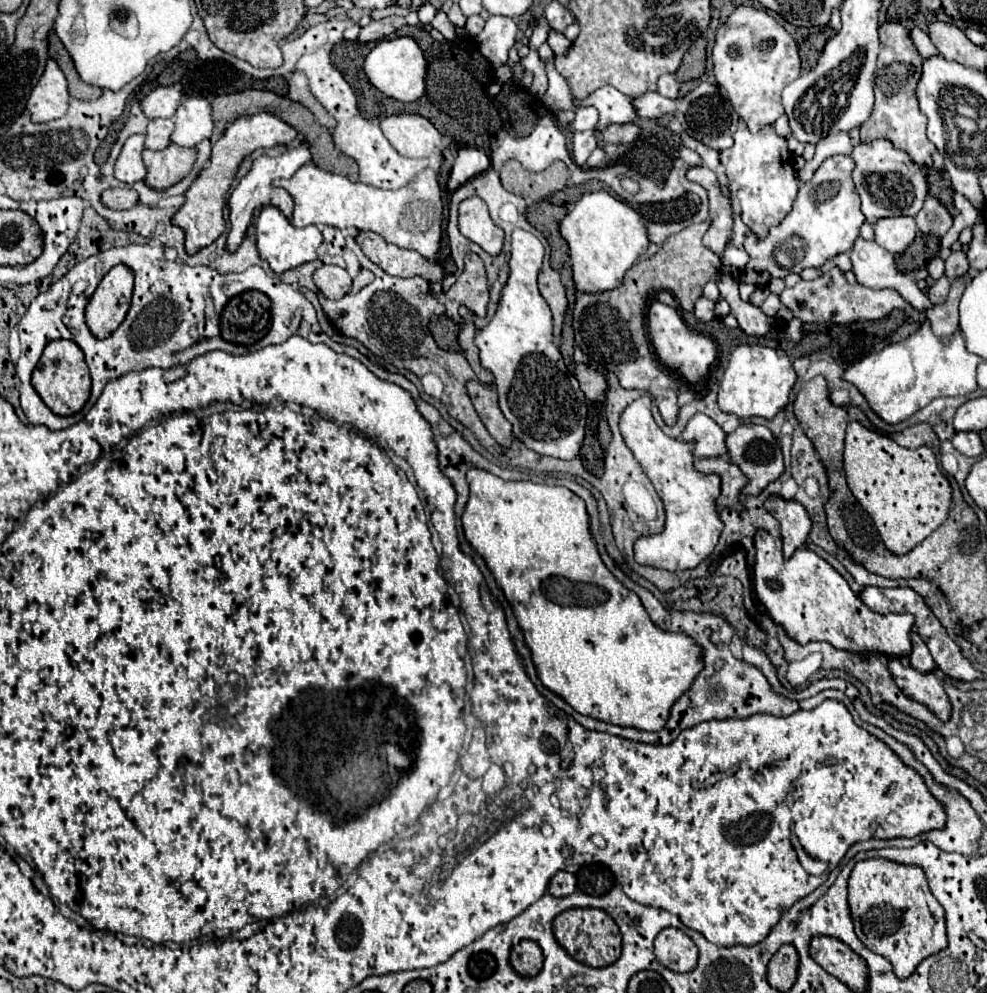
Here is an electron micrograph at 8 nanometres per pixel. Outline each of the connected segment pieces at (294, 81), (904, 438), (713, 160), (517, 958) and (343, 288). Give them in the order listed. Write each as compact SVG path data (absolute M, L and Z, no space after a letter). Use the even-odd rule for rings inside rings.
M293 71L291 81L289 81L289 95L287 95L287 97L289 97L291 101L301 103L303 107L307 107L323 127L331 129L331 127L335 125L335 121L327 115L327 111L325 111L325 109L317 103L317 99L309 93L305 73L301 73L301 71Z
M917 423L917 425L907 427L901 433L893 433L893 441L907 449L917 449L923 445L931 447L933 451L939 449L939 439L937 439L935 431L931 429L931 425L927 425L927 423Z
M681 135L681 139L683 139L683 145L687 145L689 149L695 149L701 155L705 167L709 167L711 171L715 171L719 167L719 153L715 149L711 149L711 147L707 147L707 145L703 145L703 143L695 141L693 137L687 137L687 135Z
M521 941L513 947L509 963L521 977L535 977L543 967L543 951L535 941Z
M323 265L313 273L313 281L317 289L327 299L341 299L351 289L351 277L345 269L337 265Z

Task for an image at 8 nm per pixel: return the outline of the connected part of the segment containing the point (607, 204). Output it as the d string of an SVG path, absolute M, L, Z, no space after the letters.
M607 191L585 193L577 201L575 209L565 215L559 229L561 237L569 245L573 281L581 293L599 293L619 287L627 269L631 269L631 265L649 245L641 215Z

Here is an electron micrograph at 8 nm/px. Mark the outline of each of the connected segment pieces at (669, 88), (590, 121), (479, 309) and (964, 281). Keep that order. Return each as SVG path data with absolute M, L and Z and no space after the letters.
M671 73L661 75L659 81L657 81L657 91L659 91L663 97L675 99L675 97L677 97L677 91L679 91L679 81L677 81L675 75L671 75Z
M583 107L583 109L577 109L575 111L575 119L567 125L567 129L571 133L593 129L597 125L597 119L599 119L599 113L597 113L595 107Z
M467 253L465 269L459 275L459 279L455 281L455 285L449 291L435 297L445 306L446 315L458 325L463 325L458 312L461 305L479 317L485 317L489 289L487 289L487 275L485 275L483 261L475 253Z
M963 275L963 277L957 277L953 283L951 283L951 291L947 295L947 299L939 305L931 305L929 309L921 311L925 315L925 319L931 323L931 329L933 333L943 341L951 341L951 337L959 331L959 311L957 311L957 305L959 305L959 297L963 295L963 289L969 285L971 277L969 275Z

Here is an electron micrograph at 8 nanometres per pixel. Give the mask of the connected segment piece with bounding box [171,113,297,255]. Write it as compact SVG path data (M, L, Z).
M257 113L253 117L241 117L225 129L221 139L213 145L207 169L203 169L199 177L193 181L193 185L187 189L183 207L171 219L171 223L185 233L185 251L189 255L211 245L225 231L225 221L223 221L225 193L235 177L239 163L255 149L271 149L275 145L291 143L295 135L297 131L293 127L289 127L287 123L283 123L279 117L271 113Z

